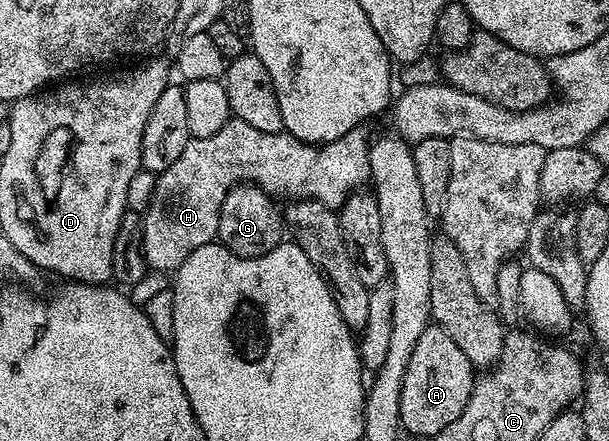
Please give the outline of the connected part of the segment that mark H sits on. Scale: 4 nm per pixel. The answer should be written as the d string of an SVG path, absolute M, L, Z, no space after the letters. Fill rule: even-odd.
M231 119L208 139L191 137L188 147L180 154L180 159L172 163L164 172L154 178L154 190L150 192L150 202L142 219L142 242L147 266L151 270L173 274L188 259L196 247L211 244L218 235L218 212L232 187L249 183L260 186L265 193L275 199L302 199L319 201L329 209L337 210L352 194L363 188L362 184L370 181L370 147L365 128L359 127L348 131L340 139L327 145L309 145L285 131L269 133L259 131L248 123Z

